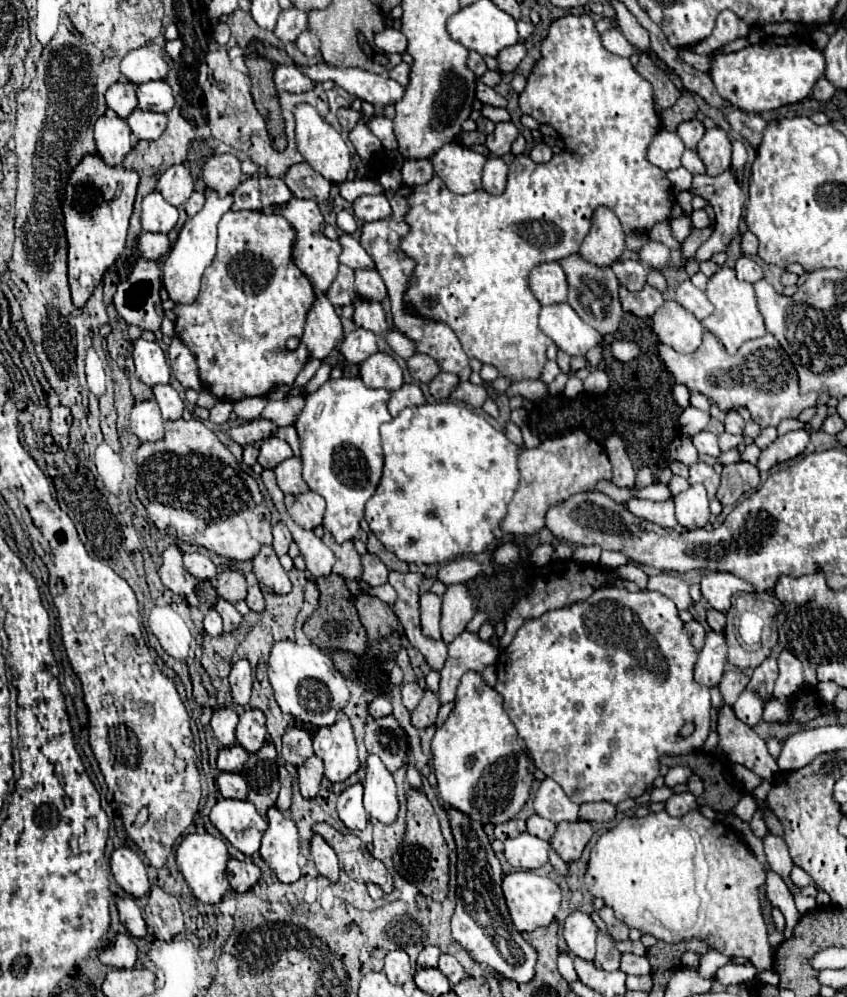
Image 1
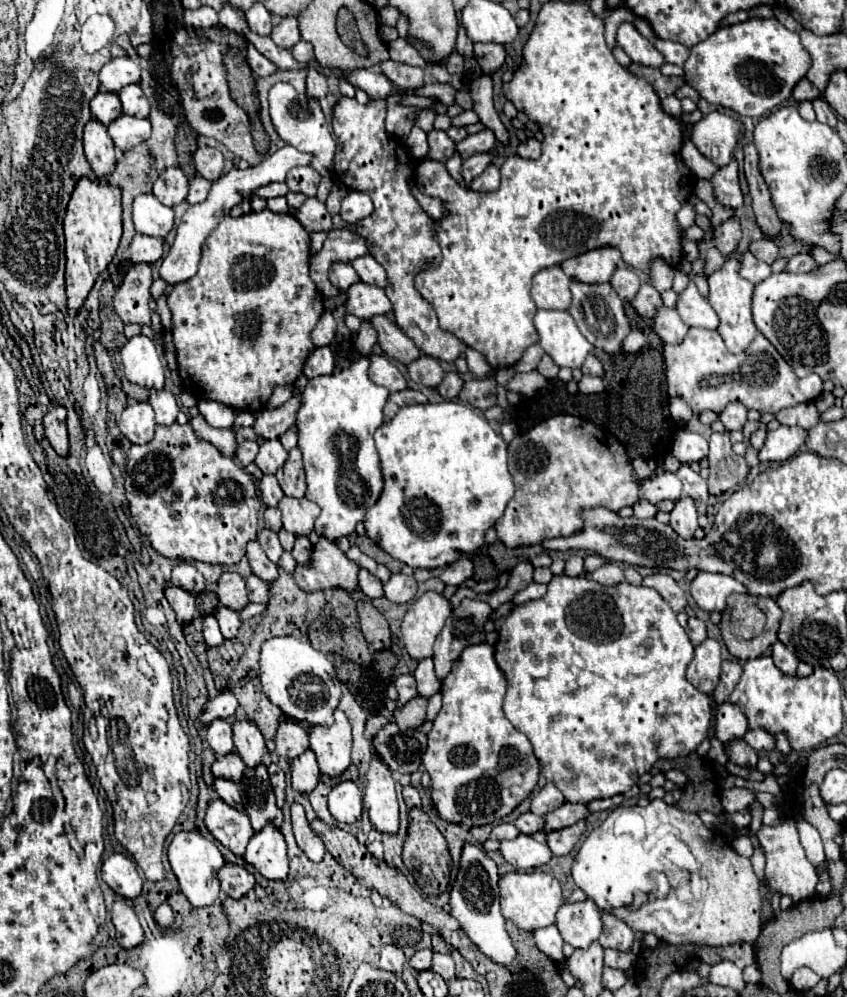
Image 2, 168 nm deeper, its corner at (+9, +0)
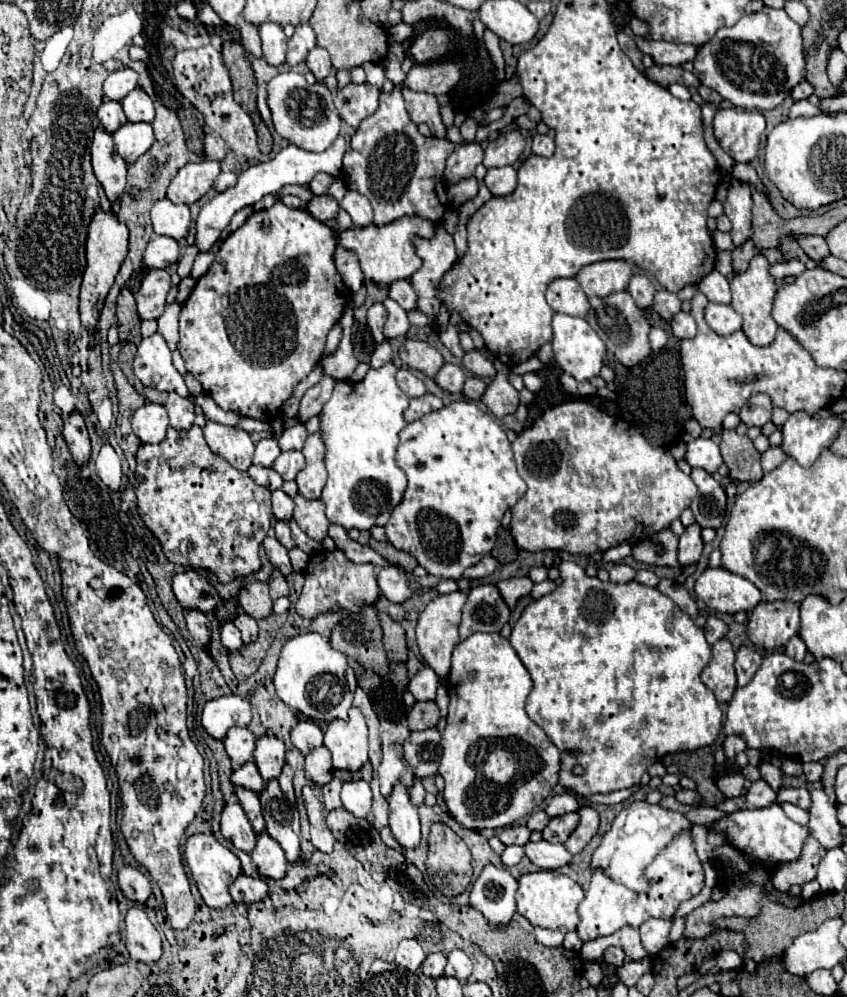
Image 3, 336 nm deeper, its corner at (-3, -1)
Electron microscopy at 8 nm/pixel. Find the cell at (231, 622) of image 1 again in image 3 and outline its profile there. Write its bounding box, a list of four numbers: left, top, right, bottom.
[234,613,258,643]

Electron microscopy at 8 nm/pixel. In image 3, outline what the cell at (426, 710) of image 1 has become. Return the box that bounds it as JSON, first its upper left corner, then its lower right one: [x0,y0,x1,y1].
[408,701,440,731]

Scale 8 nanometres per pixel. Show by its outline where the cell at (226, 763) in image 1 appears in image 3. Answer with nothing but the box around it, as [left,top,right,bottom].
[230,761,266,793]

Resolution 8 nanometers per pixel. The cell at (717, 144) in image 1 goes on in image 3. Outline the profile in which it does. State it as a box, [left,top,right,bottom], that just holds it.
[714,107,766,163]

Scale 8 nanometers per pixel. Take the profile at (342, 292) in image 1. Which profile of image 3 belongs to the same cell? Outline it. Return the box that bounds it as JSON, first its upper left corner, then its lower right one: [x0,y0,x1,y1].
[334,247,364,293]

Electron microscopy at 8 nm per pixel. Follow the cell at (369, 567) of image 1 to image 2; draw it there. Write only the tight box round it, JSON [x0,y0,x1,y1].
[358,570,384,598]

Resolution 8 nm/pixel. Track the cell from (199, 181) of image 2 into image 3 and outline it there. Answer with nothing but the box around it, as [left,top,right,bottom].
[214,171,236,193]

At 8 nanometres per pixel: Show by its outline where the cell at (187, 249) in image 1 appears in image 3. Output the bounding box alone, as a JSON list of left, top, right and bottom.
[194,137,346,253]

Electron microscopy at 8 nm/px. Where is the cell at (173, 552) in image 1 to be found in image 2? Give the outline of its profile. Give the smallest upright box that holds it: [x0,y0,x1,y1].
[164,586,196,624]

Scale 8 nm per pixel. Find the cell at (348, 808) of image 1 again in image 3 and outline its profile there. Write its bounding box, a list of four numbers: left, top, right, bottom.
[342,779,372,819]

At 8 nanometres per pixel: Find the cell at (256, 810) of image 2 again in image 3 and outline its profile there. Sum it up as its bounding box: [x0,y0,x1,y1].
[260,779,300,863]

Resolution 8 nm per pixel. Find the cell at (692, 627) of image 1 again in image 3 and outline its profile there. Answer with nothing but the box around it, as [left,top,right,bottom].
[704,615,728,645]

